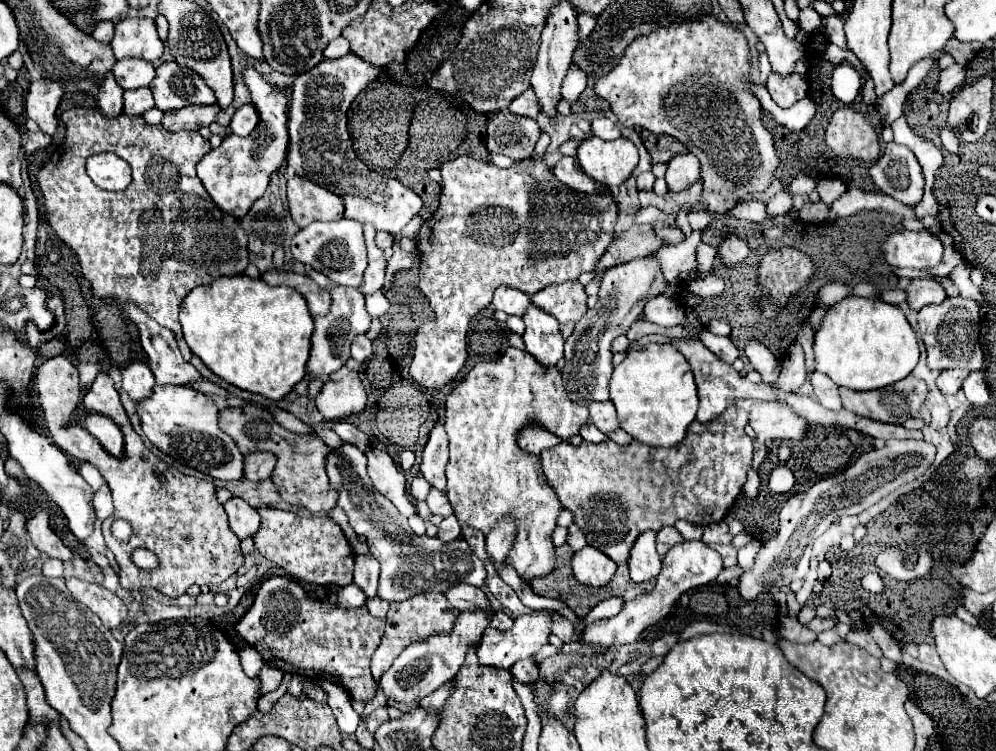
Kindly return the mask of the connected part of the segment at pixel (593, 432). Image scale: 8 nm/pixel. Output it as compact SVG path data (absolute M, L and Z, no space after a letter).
M582 425L580 431L578 431L578 435L580 435L584 441L590 441L590 443L600 443L600 441L606 441L606 439L608 439L608 437L606 437L602 431L598 431L594 425Z

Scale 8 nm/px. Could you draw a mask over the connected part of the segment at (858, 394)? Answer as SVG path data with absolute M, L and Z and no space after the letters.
M908 375L906 379L888 385L884 389L876 389L876 391L852 391L852 389L844 389L840 387L840 397L844 403L844 409L866 417L866 419L874 419L874 421L882 421L882 423L898 423L902 425L906 419L910 417L918 417L924 401L928 395L928 385L922 379L916 379L914 375Z

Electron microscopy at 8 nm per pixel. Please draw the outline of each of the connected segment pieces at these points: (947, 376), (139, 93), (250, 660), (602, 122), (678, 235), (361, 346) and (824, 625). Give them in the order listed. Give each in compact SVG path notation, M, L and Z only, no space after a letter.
M946 369L940 373L936 383L944 395L954 395L962 389L962 383L968 377L968 373L968 369Z
M140 87L136 91L124 93L124 109L122 109L124 115L142 115L150 107L154 107L154 99L148 87Z
M246 647L246 649L240 649L240 661L242 661L242 667L246 671L248 677L256 677L264 665L264 659L260 653L254 651L254 647Z
M600 117L600 119L594 119L592 121L592 133L600 139L618 139L620 137L620 129L618 125L612 121L612 119L606 119L606 117Z
M654 221L652 229L654 229L656 237L662 241L662 245L676 245L676 243L682 243L686 239L686 235L684 235L684 231L680 229L678 223L666 225L662 221Z
M358 335L354 341L352 341L352 357L360 363L368 361L372 357L372 341L366 337L366 335Z
M814 617L806 627L808 627L810 631L814 631L814 633L822 633L822 631L826 631L826 629L832 629L832 627L834 627L834 621L822 619L822 617Z

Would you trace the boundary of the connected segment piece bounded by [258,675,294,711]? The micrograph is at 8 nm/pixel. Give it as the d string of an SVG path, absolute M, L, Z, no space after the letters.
M284 675L282 683L280 683L280 687L278 687L276 691L262 695L262 697L258 699L258 709L260 709L260 711L270 711L270 709L272 709L272 705L274 705L274 703L284 695L284 693L286 693L286 687L290 685L292 677L294 677L294 675Z

